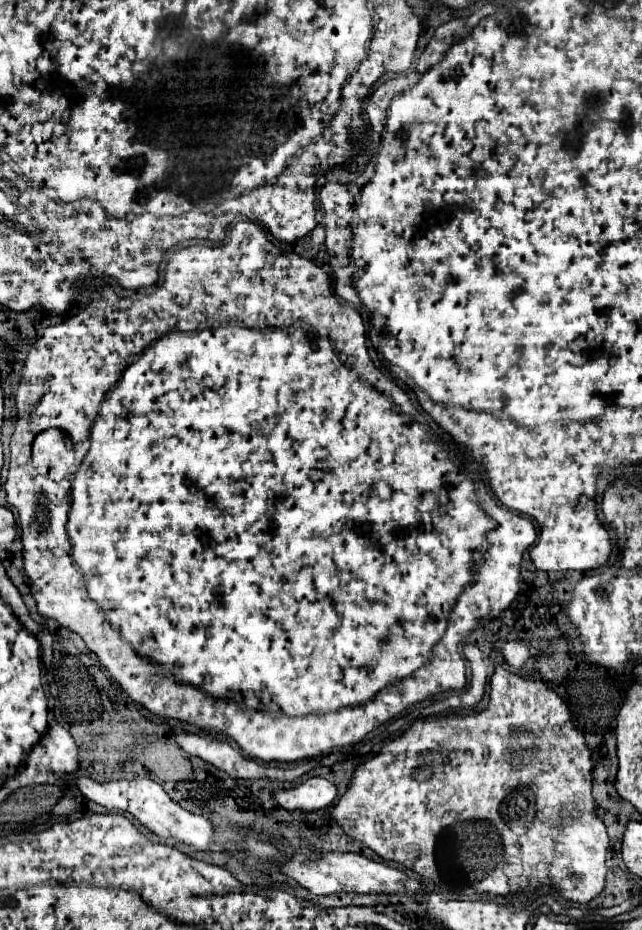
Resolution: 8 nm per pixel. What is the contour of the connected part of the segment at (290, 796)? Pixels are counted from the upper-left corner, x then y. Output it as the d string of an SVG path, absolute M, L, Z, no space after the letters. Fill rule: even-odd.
M314 776L292 790L276 790L274 798L288 812L320 812L336 802L338 790L330 780Z

